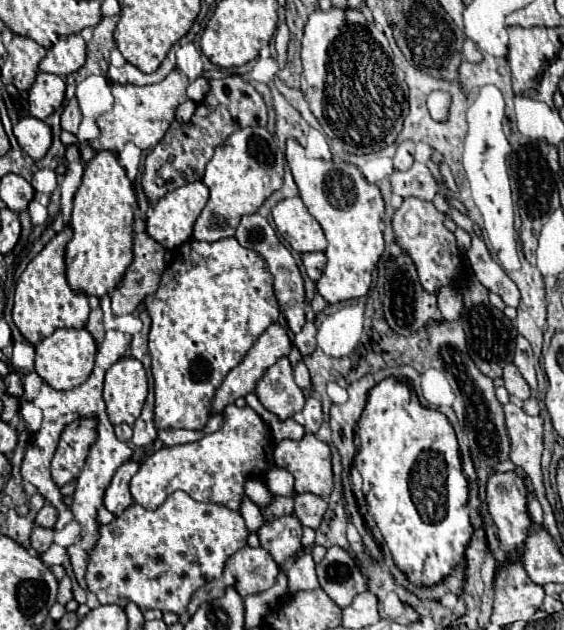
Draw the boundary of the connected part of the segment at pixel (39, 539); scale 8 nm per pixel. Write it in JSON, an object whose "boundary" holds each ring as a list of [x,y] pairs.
{"boundary":[[[34,526],[32,530],[32,546],[38,554],[42,554],[44,550],[48,550],[48,546],[52,544],[52,534],[54,530],[52,528],[42,528],[42,526]]]}

